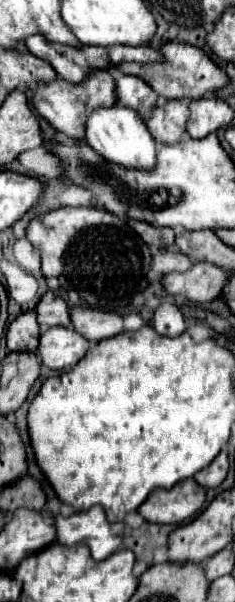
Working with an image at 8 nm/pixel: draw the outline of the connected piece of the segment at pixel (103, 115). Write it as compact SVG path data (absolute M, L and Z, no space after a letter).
M119 103L111 107L97 107L85 123L85 141L105 159L113 159L113 163L121 163L123 167L153 167L157 143L151 139L149 131L145 131L145 123L139 113L131 107L121 107Z

